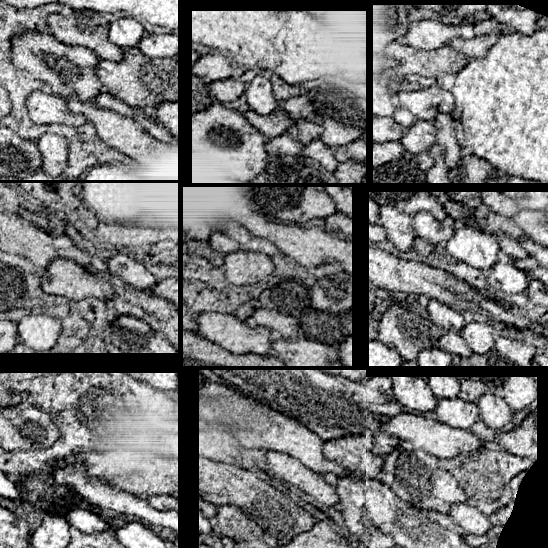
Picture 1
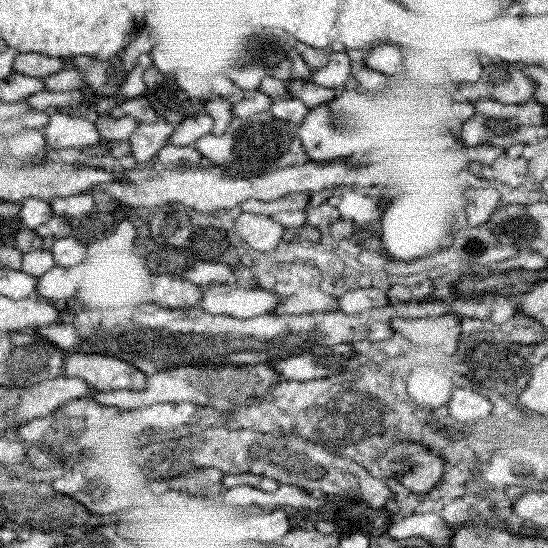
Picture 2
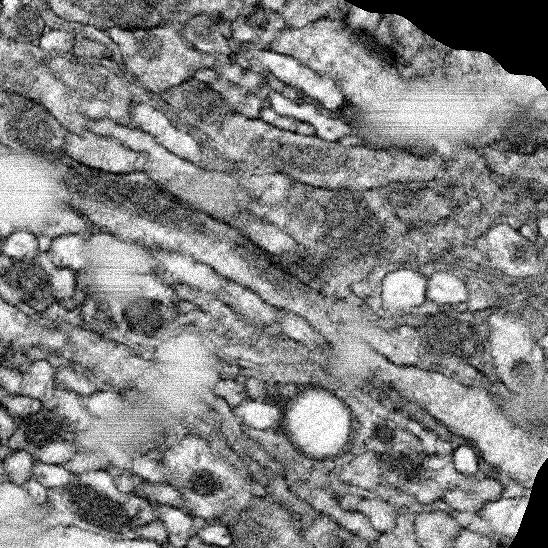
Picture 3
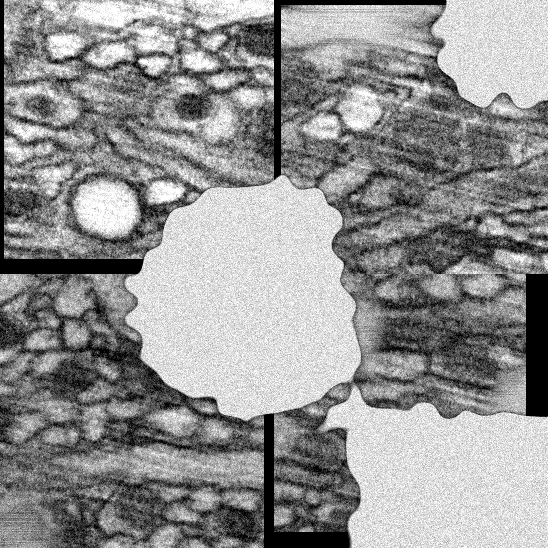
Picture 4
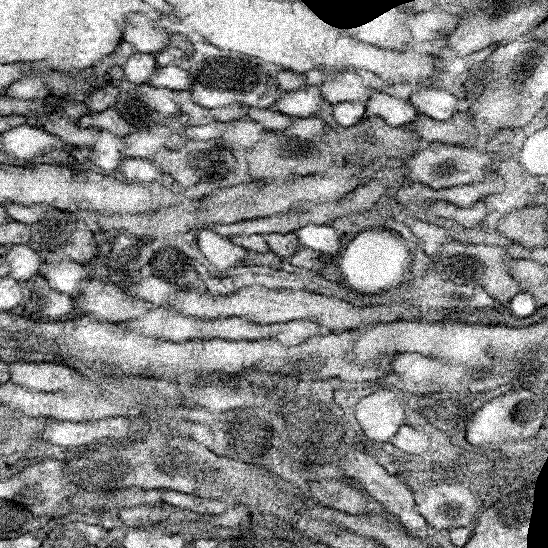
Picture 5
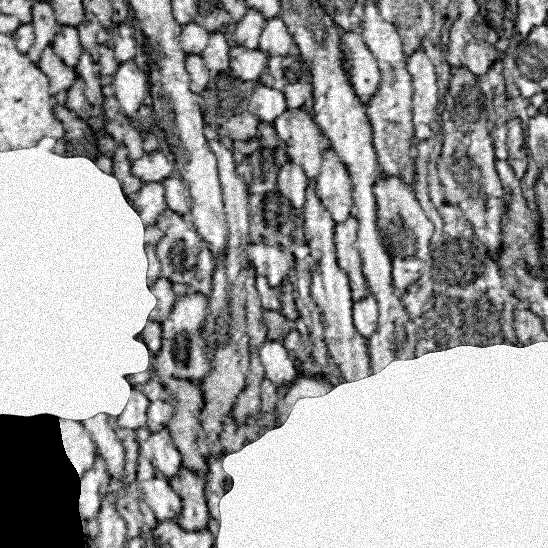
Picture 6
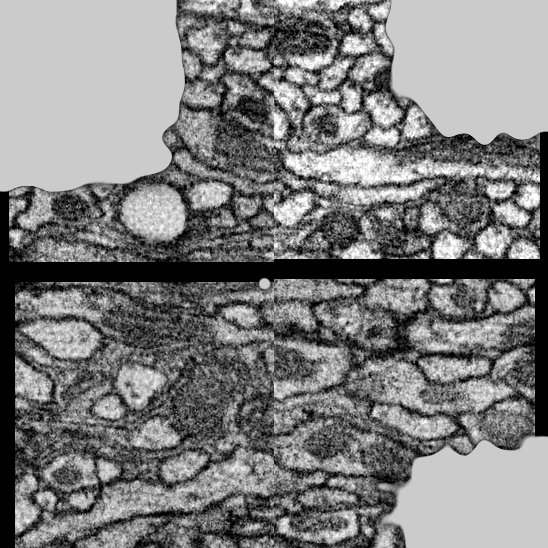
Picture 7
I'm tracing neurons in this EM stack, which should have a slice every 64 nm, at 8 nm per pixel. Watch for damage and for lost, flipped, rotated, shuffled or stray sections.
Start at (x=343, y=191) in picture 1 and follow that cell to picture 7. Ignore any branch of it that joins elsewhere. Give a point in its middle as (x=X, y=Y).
(x=381, y=106)

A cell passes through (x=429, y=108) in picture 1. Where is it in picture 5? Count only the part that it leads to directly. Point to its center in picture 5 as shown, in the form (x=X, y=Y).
(x=140, y=31)

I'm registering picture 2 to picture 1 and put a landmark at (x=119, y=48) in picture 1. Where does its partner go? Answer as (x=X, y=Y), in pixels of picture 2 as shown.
(x=467, y=87)

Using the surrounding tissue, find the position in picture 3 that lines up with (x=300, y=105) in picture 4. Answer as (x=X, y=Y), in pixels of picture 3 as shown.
(x=454, y=319)

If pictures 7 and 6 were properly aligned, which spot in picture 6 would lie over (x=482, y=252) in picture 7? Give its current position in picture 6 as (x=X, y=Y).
(x=260, y=65)

